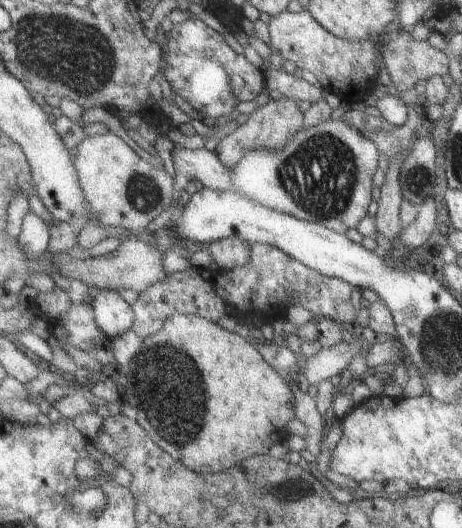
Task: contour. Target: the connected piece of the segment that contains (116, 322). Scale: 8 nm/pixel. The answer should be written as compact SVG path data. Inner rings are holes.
M101 289L93 301L98 326L108 338L128 332L135 323L133 304L129 304L116 289Z

